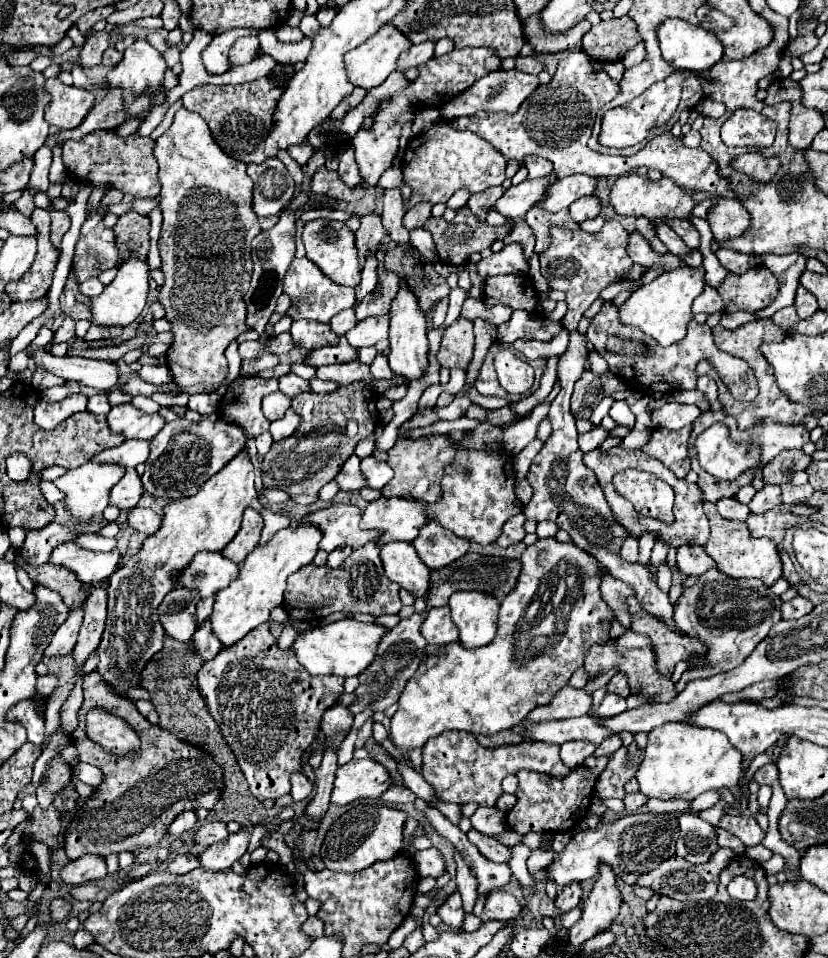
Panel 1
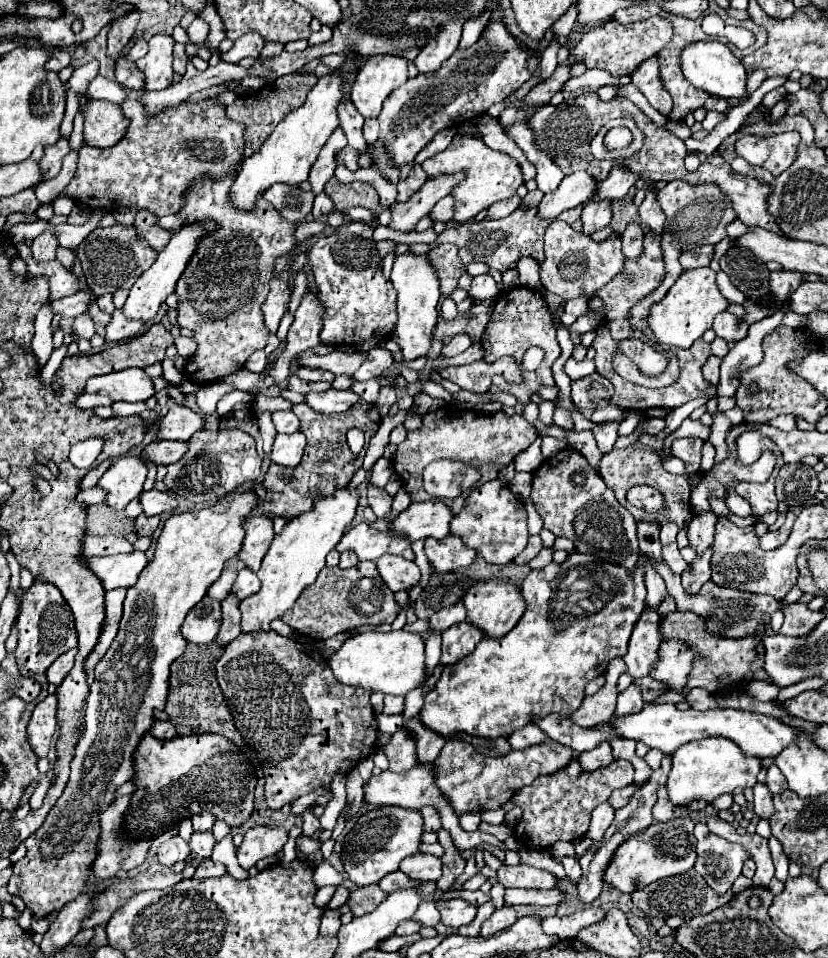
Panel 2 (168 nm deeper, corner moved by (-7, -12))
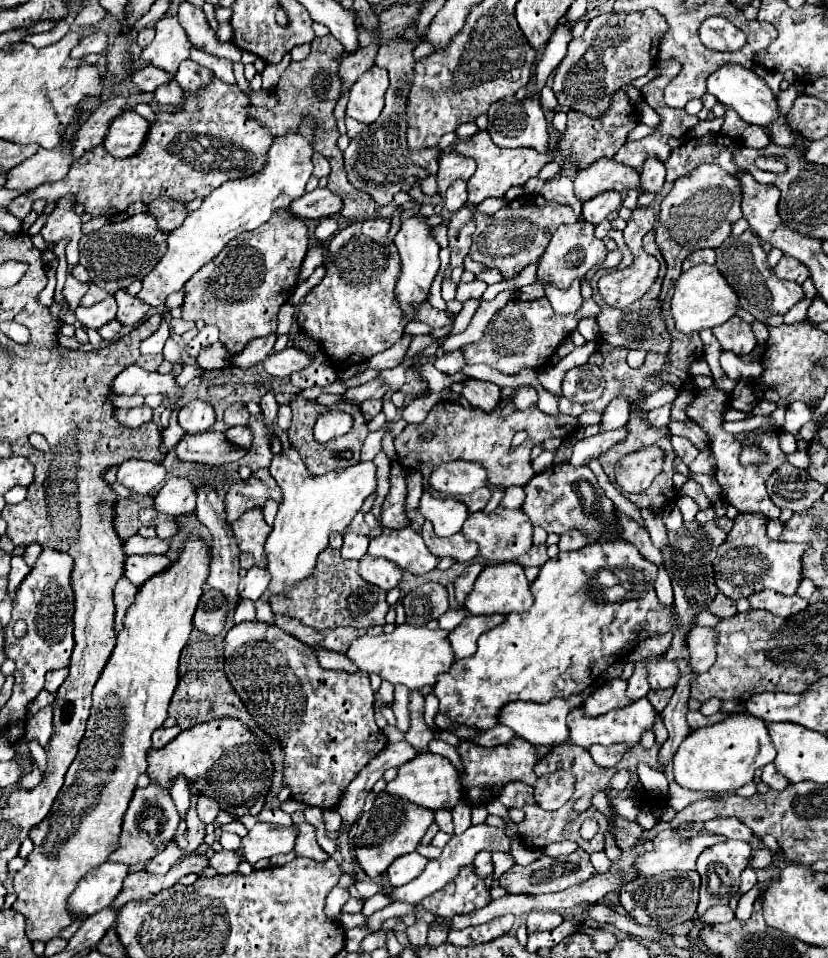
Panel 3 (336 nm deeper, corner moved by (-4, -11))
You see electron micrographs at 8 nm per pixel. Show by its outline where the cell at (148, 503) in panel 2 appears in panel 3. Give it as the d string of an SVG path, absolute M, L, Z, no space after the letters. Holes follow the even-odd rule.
M170 477L154 497L154 507L172 517L196 511L196 489L188 477Z

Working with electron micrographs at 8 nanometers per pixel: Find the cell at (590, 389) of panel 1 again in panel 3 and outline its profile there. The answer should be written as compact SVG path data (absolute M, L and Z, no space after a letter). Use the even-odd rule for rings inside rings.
M586 363L566 371L564 375L562 395L572 401L578 401L578 403L594 401L602 395L602 391L604 391L604 377L596 365Z

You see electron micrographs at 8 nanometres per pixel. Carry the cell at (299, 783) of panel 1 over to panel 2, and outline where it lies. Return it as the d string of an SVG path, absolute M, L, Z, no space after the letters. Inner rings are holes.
M307 808L301 816L303 816L303 834L313 836L319 830L319 818L313 814L313 808Z

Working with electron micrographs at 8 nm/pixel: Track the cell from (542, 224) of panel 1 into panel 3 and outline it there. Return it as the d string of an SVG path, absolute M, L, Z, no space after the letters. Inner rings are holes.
M522 195L494 215L482 211L476 213L476 233L472 237L470 257L490 269L498 269L504 279L512 279L546 251L550 237L562 223L576 221L570 205L546 201L542 195Z

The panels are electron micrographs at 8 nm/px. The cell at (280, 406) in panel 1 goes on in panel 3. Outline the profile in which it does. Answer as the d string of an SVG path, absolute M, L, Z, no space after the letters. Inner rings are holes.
M278 405L276 427L278 427L278 429L288 429L288 427L290 427L290 419L292 419L292 411L290 411L290 405Z

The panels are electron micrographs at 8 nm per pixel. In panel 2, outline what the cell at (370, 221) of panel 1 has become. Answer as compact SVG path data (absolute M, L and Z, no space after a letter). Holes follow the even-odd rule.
M459 174L455 176L439 176L423 184L423 188L407 200L407 204L395 204L391 208L391 222L387 224L391 230L413 232L415 224L431 212L431 208L449 194L449 190L459 182Z

